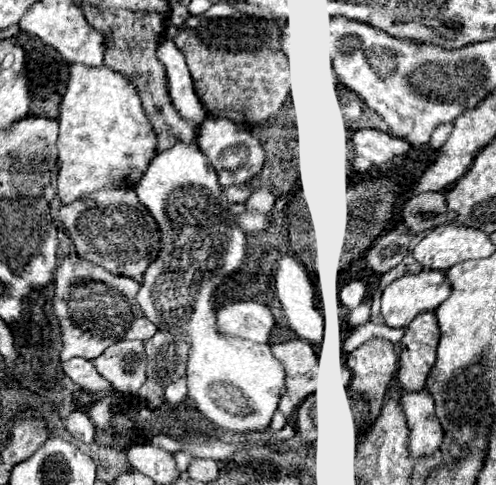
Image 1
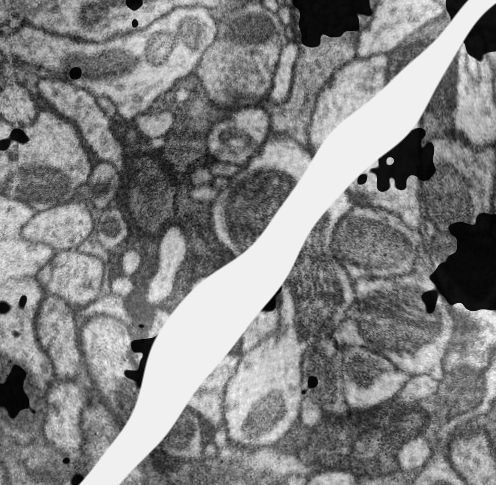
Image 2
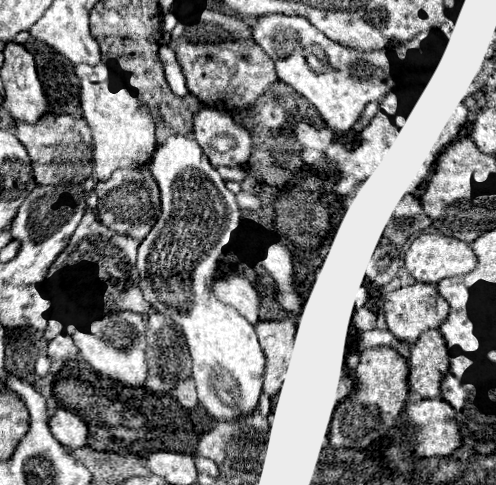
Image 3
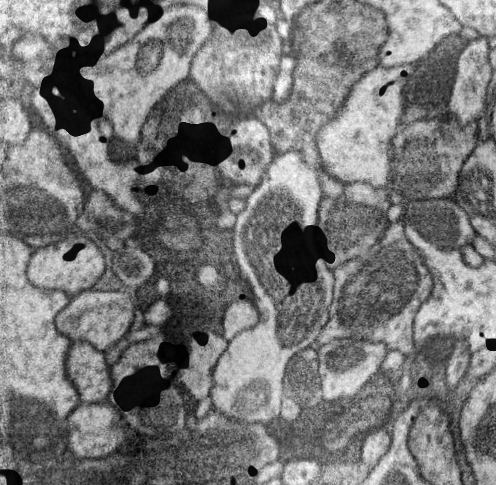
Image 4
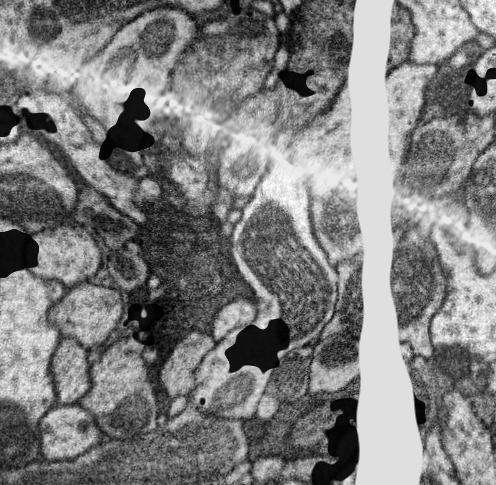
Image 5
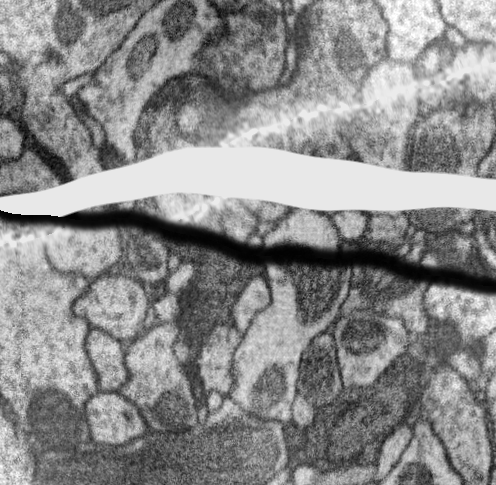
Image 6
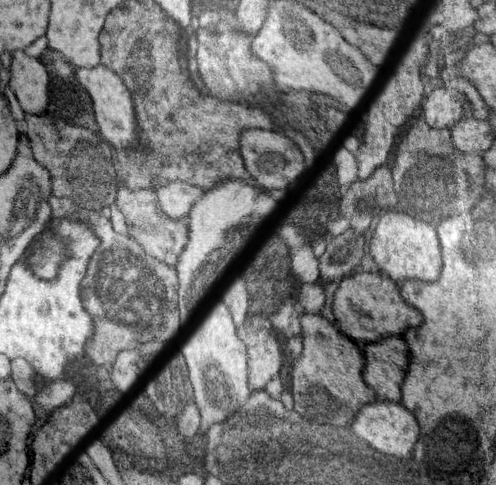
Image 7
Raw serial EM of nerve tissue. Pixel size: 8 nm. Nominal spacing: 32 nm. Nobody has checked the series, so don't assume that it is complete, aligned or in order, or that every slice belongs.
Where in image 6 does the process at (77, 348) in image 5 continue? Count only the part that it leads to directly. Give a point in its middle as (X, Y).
(106, 354)

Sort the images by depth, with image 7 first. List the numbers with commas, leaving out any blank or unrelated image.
7, 6, 5, 4, 3, 2, 1

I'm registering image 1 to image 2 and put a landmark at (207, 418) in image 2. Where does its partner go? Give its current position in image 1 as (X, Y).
(295, 400)

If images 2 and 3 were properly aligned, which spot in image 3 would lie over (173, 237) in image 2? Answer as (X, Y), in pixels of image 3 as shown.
(276, 250)

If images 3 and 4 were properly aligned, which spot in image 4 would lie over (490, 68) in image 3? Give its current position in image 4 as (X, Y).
(3, 53)

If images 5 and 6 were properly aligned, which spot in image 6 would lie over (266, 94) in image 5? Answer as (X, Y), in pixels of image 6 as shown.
(282, 93)

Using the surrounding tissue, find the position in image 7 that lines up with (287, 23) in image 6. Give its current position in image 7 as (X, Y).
(194, 35)

